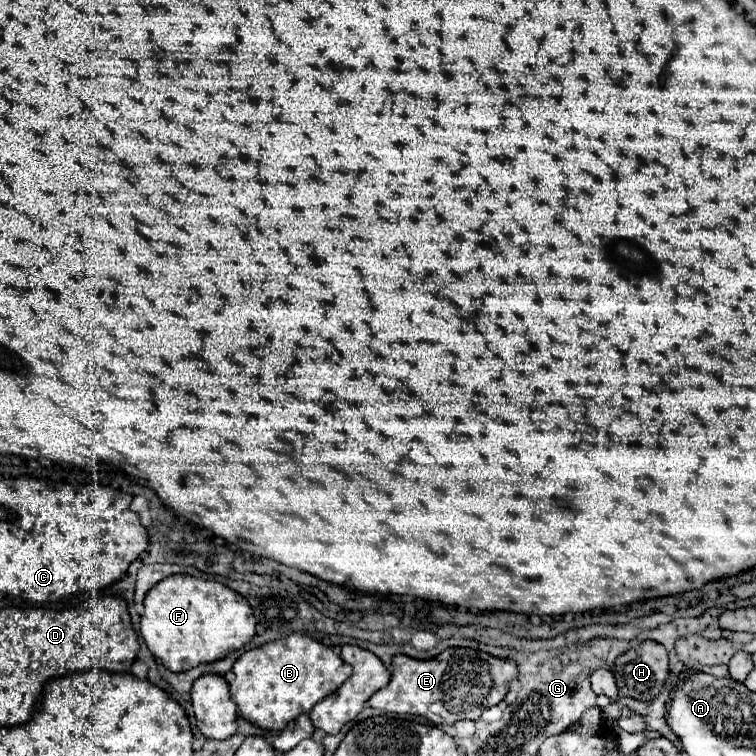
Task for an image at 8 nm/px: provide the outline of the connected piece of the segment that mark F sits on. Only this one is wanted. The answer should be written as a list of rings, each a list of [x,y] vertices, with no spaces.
[[[176,574],[160,580],[144,598],[144,614],[140,620],[140,634],[148,644],[148,650],[172,672],[190,670],[202,662],[214,662],[230,656],[232,652],[242,650],[256,634],[256,620],[252,616],[250,604],[244,596],[232,588],[214,582],[202,580],[188,574]]]

